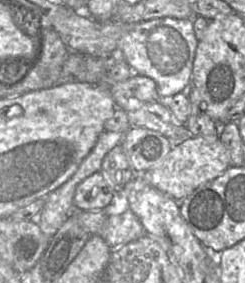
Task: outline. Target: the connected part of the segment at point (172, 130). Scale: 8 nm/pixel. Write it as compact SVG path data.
M164 101L145 103L127 112L132 127L142 127L156 131L174 144L178 144L193 135L176 121Z

